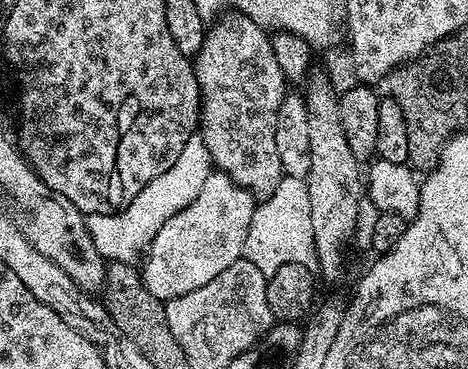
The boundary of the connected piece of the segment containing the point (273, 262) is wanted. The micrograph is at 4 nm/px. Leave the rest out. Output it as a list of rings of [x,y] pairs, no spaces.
[[[281,177],[272,194],[257,204],[246,235],[243,260],[254,263],[258,271],[270,275],[286,263],[302,263],[315,270],[314,227],[310,223],[310,191],[303,177]]]

